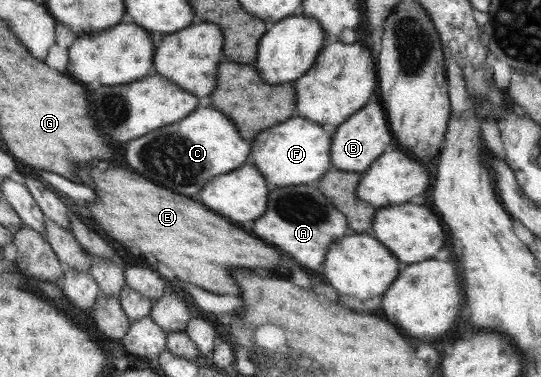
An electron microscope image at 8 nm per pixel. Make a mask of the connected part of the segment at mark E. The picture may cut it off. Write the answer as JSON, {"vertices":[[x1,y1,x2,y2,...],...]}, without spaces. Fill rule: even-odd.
{"vertices":[[81,166,85,168,85,172,91,176,91,182,95,182,95,194,97,200,87,204,91,220,97,228,101,228,109,238,113,238,115,242,121,242,121,246,125,248,139,248,139,252,143,256,155,256,157,262,169,266,175,272,175,279,190,282,199,288,205,288,209,292,215,294,239,294,239,286,233,282,233,278,229,276,231,268,275,268,279,266,279,260,283,260,283,254,279,250,275,250,273,246,267,246,265,242,257,240,255,236,251,236,249,232,233,226,231,222,227,222,225,218,217,216,215,212,207,210,203,204,175,194,163,186,157,186,155,182,129,172,125,168,117,168,111,166,107,172,101,172,99,168,89,168,89,166]]}

